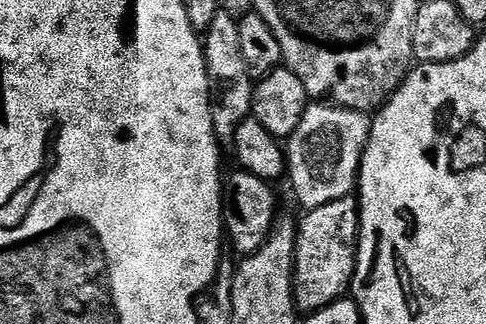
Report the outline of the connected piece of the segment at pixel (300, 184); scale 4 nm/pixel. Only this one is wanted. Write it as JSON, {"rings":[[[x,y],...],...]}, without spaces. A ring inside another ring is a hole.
{"rings":[[[333,103],[307,104],[304,115],[285,142],[286,168],[294,197],[309,211],[324,207],[336,199],[344,199],[355,192],[358,169],[370,138],[371,118],[359,109],[343,109]]]}

